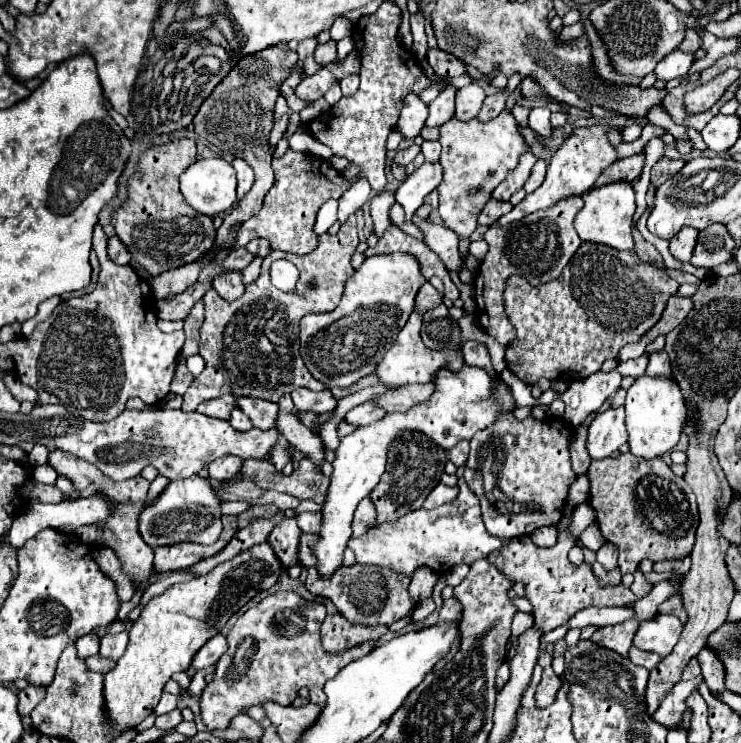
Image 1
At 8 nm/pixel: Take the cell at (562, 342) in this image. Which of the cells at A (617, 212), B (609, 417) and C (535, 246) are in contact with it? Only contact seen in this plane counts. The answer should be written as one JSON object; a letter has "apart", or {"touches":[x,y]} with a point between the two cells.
{"A":{"touches":[607,245]},"B":"apart","C":{"touches":[530,284]}}

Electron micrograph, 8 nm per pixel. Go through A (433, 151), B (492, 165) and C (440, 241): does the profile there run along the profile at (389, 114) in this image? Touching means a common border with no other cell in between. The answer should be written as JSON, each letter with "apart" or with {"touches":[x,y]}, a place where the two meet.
{"A":"apart","B":"apart","C":"apart"}

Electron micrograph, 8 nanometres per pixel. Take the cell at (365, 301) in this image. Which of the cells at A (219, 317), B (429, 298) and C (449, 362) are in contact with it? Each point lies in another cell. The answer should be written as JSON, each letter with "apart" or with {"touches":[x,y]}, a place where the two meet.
{"A":{"touches":[299,332]},"B":{"touches":[416,295]},"C":{"touches":[394,341]}}

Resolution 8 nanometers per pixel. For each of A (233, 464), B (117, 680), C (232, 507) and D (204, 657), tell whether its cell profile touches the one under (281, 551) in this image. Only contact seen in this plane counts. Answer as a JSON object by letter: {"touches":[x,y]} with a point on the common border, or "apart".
{"A":"apart","B":{"touches":[274,553]},"C":"apart","D":"apart"}

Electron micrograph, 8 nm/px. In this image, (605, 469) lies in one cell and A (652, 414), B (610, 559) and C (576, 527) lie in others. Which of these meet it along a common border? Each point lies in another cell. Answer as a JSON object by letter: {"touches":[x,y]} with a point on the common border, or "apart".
{"A":{"touches":[644,458]},"B":{"touches":[617,550]},"C":{"touches":[593,509]}}

